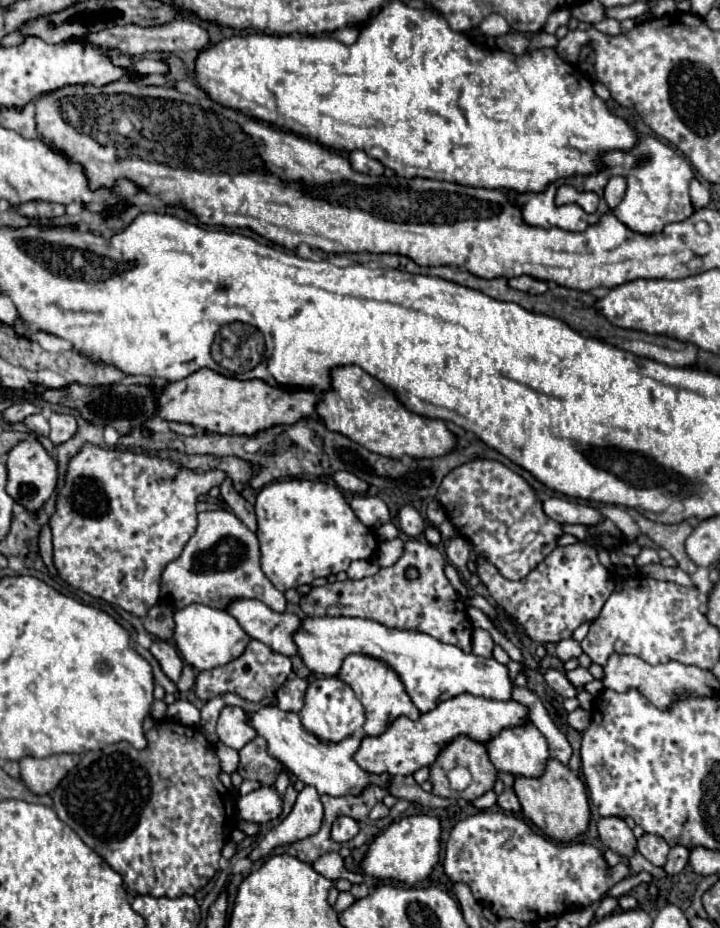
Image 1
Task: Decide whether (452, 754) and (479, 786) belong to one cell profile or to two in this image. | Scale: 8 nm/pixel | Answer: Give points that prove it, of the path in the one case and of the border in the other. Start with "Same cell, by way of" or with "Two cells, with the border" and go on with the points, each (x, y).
Same cell, by way of (456, 750), (466, 756), (476, 771), (484, 785)

